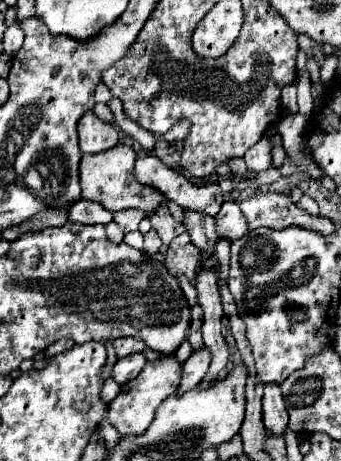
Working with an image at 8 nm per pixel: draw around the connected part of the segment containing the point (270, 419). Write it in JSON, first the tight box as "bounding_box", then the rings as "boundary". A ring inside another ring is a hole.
{"bounding_box":[263,383,289,435],"boundary":[[[265,383],[265,395],[263,395],[265,429],[269,429],[275,435],[283,435],[287,421],[289,421],[289,415],[287,415],[279,385],[277,383]]]}

